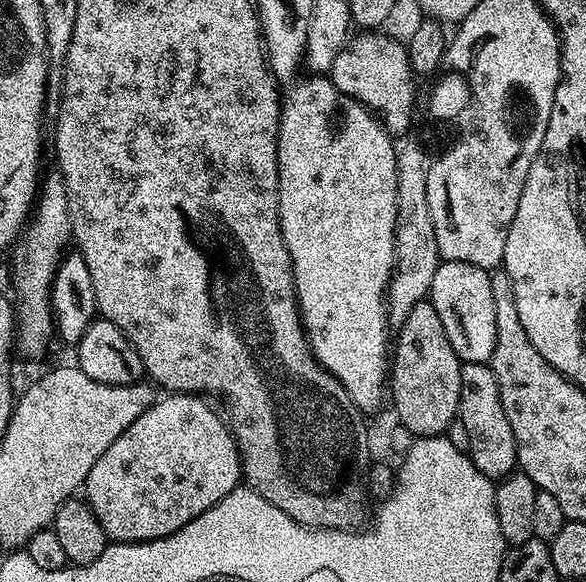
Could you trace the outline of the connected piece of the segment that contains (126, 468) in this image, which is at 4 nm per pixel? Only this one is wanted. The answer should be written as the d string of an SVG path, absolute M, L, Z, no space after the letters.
M168 393L160 397L113 444L89 472L84 490L91 499L108 539L117 542L152 542L177 532L204 514L240 485L243 464L232 427L198 394Z

